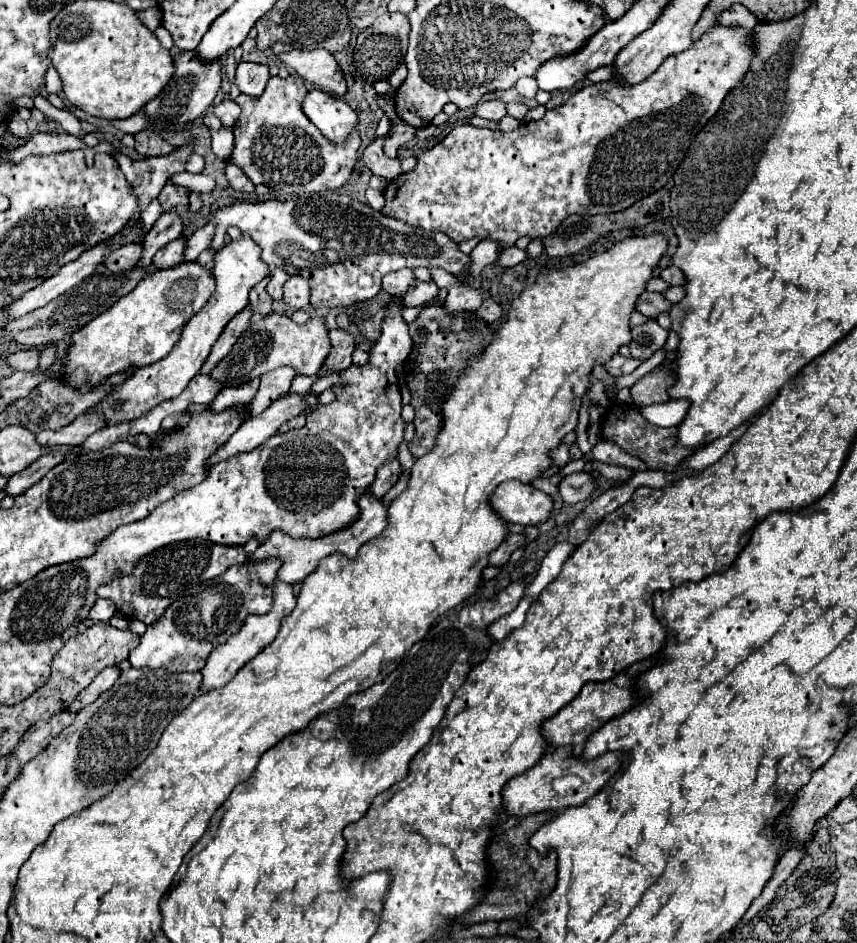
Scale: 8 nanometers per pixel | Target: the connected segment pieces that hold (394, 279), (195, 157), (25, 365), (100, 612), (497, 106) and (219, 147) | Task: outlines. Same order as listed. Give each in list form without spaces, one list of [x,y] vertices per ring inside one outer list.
[[[410,268],[404,270],[396,270],[396,272],[388,272],[382,278],[382,290],[392,294],[392,296],[404,296],[408,286],[414,282],[414,274]]]
[[[193,153],[186,162],[185,170],[190,173],[198,174],[202,173],[204,167],[205,167],[204,158],[196,153]]]
[[[32,348],[32,350],[20,350],[14,352],[6,358],[6,364],[12,370],[20,370],[20,372],[32,372],[38,366],[38,358],[40,358],[40,350]]]
[[[98,598],[96,604],[92,606],[88,618],[94,622],[108,622],[114,616],[114,612],[116,612],[116,606],[112,606],[112,602]]]
[[[490,100],[490,102],[482,102],[480,104],[480,118],[498,122],[504,116],[506,116],[506,104],[502,100]]]
[[[224,126],[218,130],[208,128],[212,140],[212,151],[217,158],[223,161],[228,160],[234,148],[234,134],[232,129],[231,127]]]

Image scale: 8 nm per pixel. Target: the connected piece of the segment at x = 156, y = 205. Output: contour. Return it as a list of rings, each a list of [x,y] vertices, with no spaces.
[[[154,200],[152,204],[150,204],[150,208],[148,210],[144,210],[144,214],[142,214],[142,218],[140,218],[140,222],[142,222],[142,232],[144,234],[148,234],[150,232],[150,228],[154,226],[154,222],[160,218],[160,202],[158,200]]]

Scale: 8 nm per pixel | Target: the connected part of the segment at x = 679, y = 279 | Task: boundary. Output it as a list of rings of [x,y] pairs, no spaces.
[[[678,266],[664,268],[662,274],[660,274],[660,278],[662,278],[664,282],[668,282],[670,286],[684,286],[684,284],[686,284],[686,278],[684,278],[684,274],[682,274],[682,270],[680,270]]]

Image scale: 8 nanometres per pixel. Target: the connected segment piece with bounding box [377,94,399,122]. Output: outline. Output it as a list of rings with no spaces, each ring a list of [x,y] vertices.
[[[377,95],[378,106],[390,118],[391,122],[399,120],[399,116],[395,111],[394,100],[387,101],[381,95]]]

